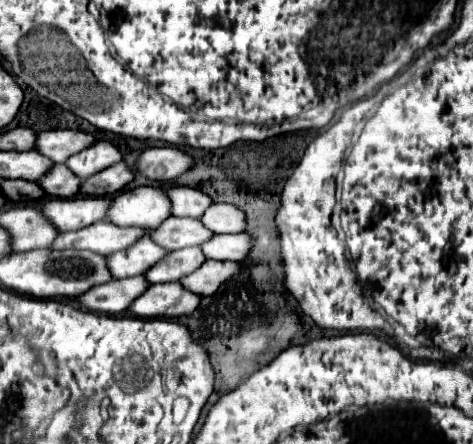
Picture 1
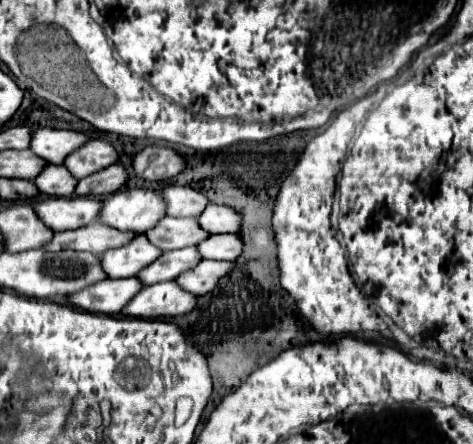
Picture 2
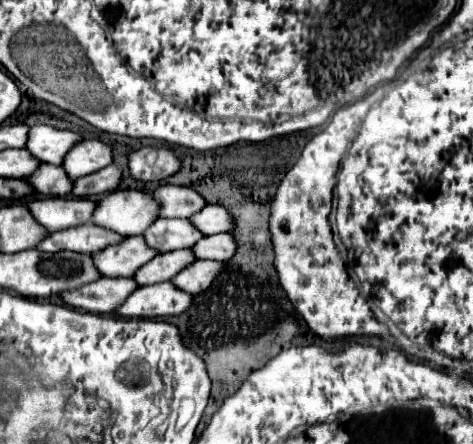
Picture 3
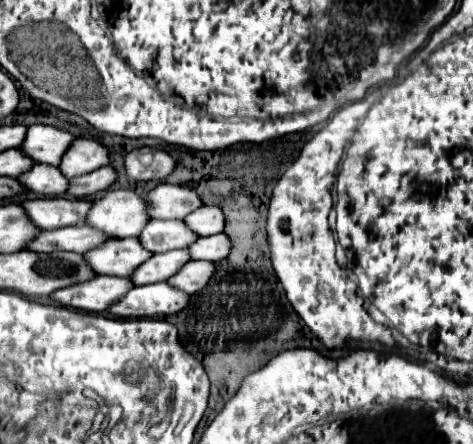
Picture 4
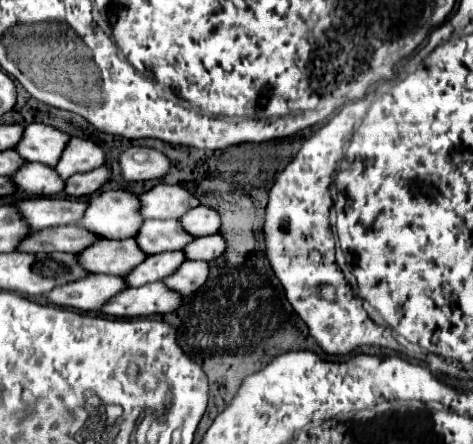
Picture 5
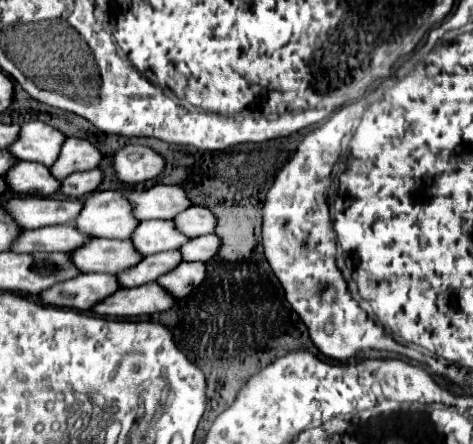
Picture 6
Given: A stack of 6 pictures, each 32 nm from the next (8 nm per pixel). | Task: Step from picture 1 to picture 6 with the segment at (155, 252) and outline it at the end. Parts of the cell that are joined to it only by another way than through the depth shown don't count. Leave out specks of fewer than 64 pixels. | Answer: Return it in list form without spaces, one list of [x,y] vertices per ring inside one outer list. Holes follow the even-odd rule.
[[[90,238],[80,248],[68,252],[70,262],[80,272],[104,272],[116,274],[124,268],[132,268],[136,260],[142,260],[134,252],[130,240],[110,240],[110,238]]]

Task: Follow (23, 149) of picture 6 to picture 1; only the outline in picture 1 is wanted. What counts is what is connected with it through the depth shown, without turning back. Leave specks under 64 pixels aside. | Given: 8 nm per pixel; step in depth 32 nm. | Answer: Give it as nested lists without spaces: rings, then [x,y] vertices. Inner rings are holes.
[[[44,130],[38,132],[34,150],[50,158],[54,164],[64,164],[68,156],[84,150],[92,140],[96,138],[78,130]]]

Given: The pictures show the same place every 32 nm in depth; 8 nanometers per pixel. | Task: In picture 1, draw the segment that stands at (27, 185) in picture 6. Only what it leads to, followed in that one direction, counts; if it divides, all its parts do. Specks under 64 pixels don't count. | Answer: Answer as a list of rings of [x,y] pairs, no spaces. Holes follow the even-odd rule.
[[[56,164],[42,178],[38,178],[38,184],[46,196],[72,198],[72,196],[76,196],[76,188],[80,186],[80,178],[72,176],[72,172],[64,164]]]

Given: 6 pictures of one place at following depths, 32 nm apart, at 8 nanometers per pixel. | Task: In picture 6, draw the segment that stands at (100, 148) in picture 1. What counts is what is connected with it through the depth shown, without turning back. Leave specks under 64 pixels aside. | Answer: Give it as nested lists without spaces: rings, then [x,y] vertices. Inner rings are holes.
[[[66,138],[58,160],[50,166],[50,172],[56,180],[62,180],[64,176],[70,176],[78,170],[92,170],[100,164],[102,154],[86,140],[80,138]]]

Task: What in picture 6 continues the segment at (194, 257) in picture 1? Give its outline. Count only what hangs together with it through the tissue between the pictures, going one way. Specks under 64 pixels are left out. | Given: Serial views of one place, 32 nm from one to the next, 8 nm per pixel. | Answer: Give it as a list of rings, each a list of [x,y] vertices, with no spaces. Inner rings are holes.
[[[178,250],[158,252],[158,254],[142,258],[136,266],[116,274],[116,280],[122,288],[132,288],[132,286],[140,286],[146,282],[154,282],[164,272],[170,272],[178,262],[182,262]]]

